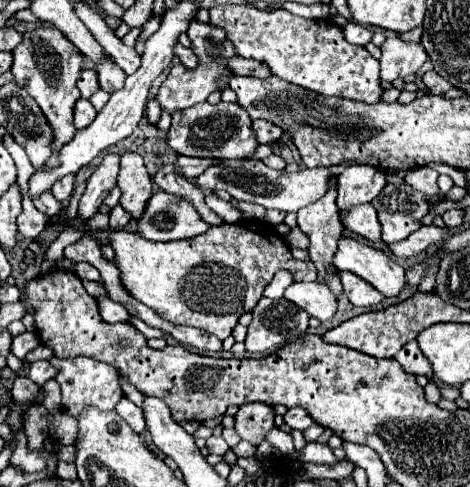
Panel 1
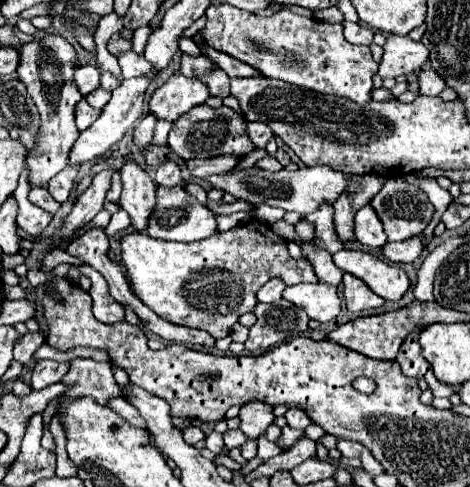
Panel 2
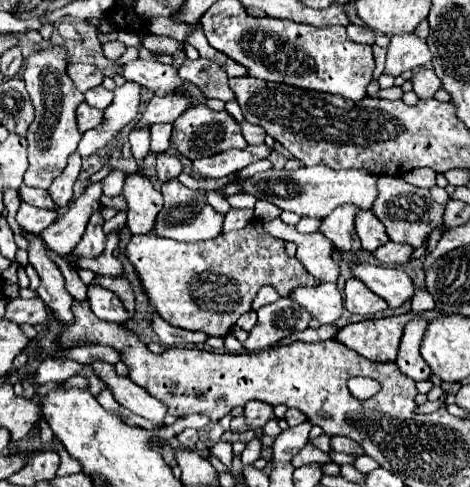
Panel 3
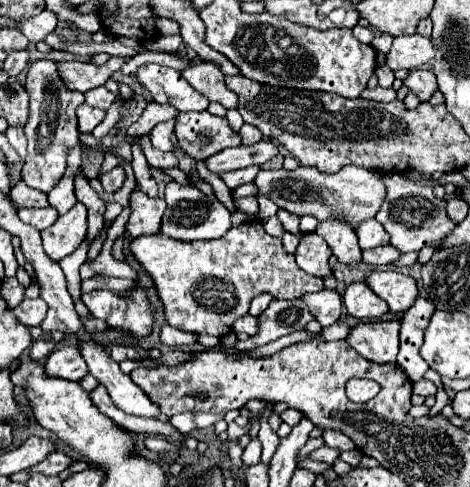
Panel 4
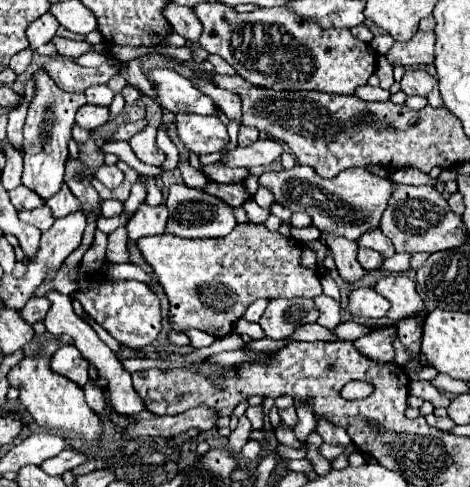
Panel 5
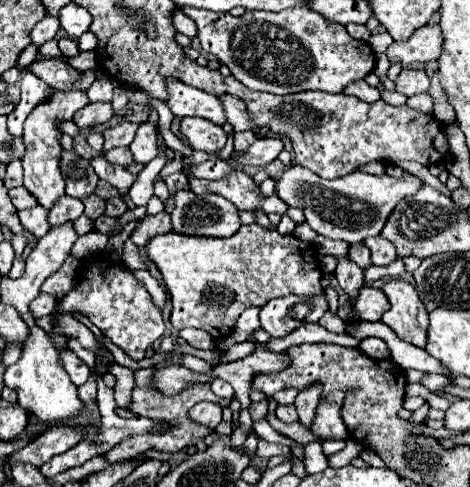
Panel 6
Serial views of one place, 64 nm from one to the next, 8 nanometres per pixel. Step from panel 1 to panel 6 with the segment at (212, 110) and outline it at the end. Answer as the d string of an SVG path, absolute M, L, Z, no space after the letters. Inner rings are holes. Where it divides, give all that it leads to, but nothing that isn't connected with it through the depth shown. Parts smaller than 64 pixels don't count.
M186 116L180 122L180 134L188 142L192 150L202 150L202 152L216 152L222 150L226 144L226 132L222 126L212 124L210 120L196 118L196 116Z

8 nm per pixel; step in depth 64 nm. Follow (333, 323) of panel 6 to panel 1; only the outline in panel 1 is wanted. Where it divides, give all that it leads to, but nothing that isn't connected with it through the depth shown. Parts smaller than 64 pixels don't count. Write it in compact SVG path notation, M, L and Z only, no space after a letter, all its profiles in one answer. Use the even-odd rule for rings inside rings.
M294 282L286 288L284 298L306 310L310 316L326 322L336 312L336 298L326 284L320 282Z

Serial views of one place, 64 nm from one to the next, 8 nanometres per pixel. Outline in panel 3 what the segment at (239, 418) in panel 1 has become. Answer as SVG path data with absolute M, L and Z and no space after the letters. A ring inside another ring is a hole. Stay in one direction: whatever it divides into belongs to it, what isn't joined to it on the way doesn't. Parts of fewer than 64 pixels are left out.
M252 400L244 406L244 418L246 418L246 426L252 430L262 430L268 420L274 420L274 412L270 404L262 404L258 400Z

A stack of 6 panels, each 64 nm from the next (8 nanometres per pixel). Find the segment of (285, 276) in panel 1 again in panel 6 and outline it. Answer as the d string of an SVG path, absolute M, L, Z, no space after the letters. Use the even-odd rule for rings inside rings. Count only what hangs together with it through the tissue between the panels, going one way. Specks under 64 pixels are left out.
M248 308L240 318L238 318L238 322L236 322L236 326L234 326L234 338L236 338L236 342L246 342L250 336L252 336L252 332L256 330L256 328L260 328L260 322L258 322L258 314L260 314L260 310L262 308Z

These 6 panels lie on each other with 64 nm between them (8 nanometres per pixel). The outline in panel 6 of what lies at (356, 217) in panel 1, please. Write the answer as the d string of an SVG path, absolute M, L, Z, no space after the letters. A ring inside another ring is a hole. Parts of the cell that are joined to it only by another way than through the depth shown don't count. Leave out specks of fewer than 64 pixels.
M372 236L372 238L364 240L364 244L370 248L372 264L376 264L376 266L390 264L396 258L396 250L392 248L392 242L384 240L384 236Z

